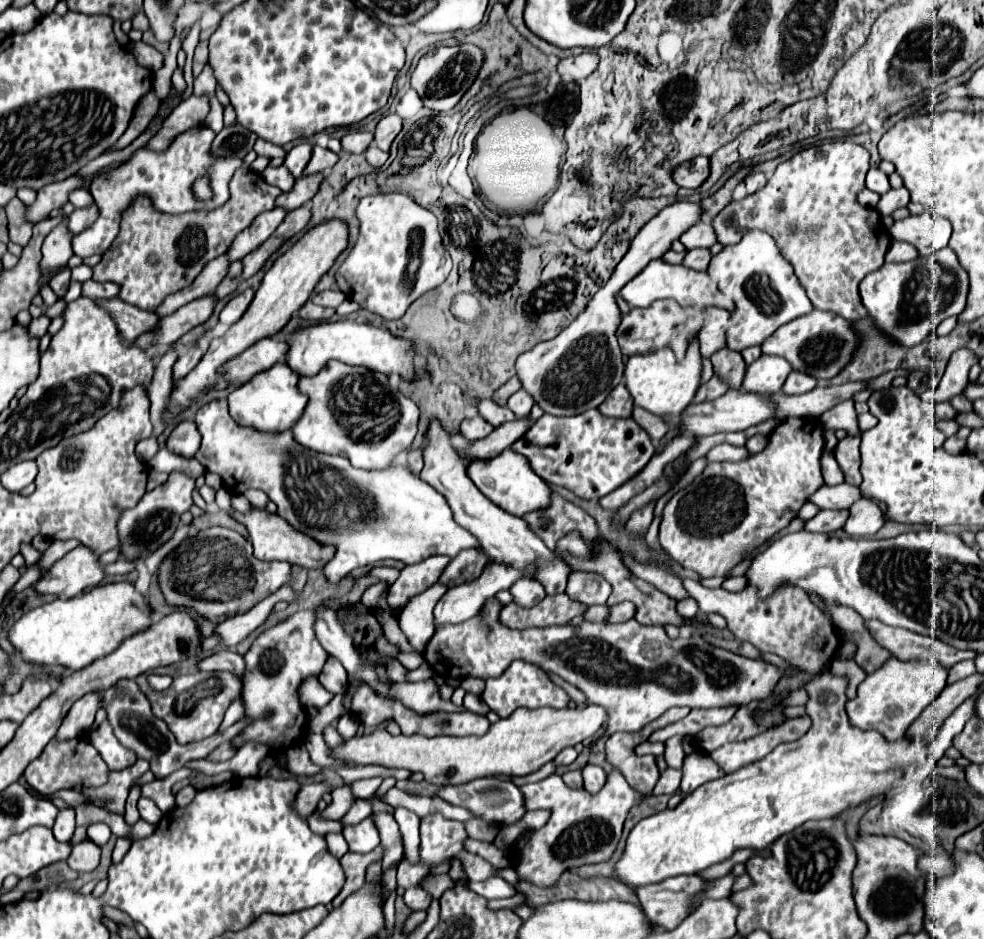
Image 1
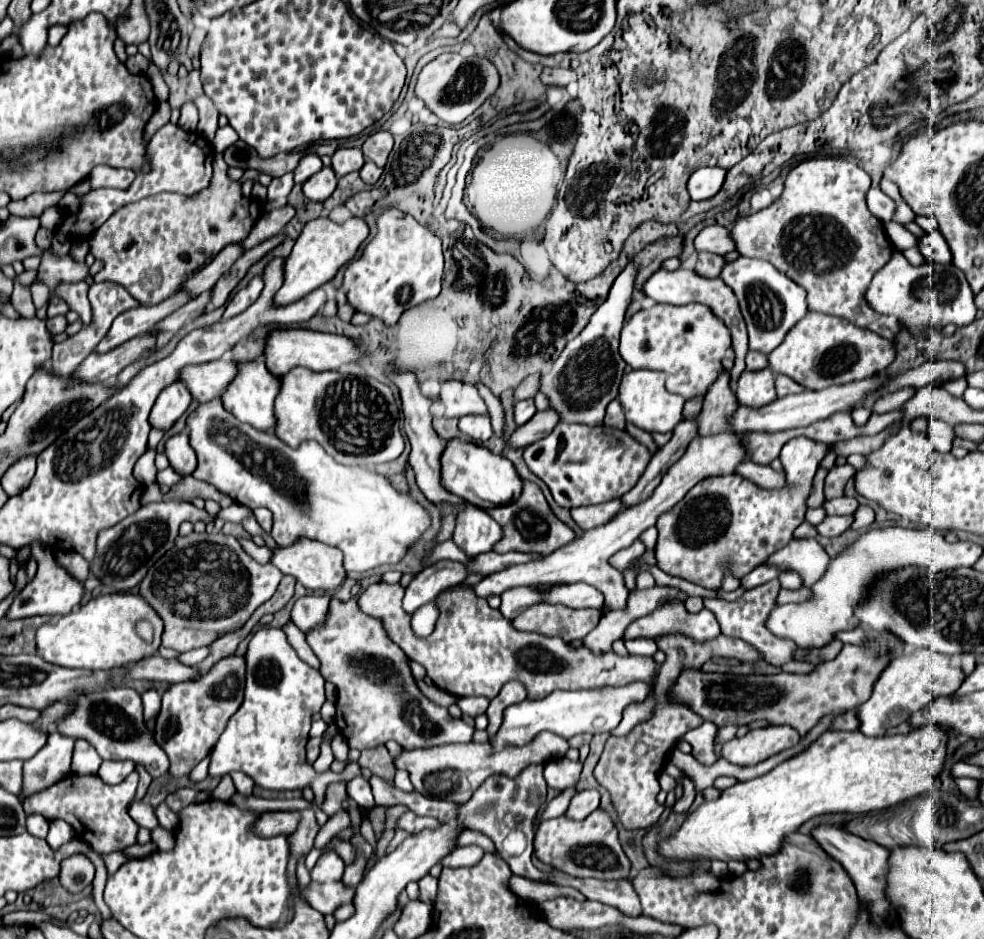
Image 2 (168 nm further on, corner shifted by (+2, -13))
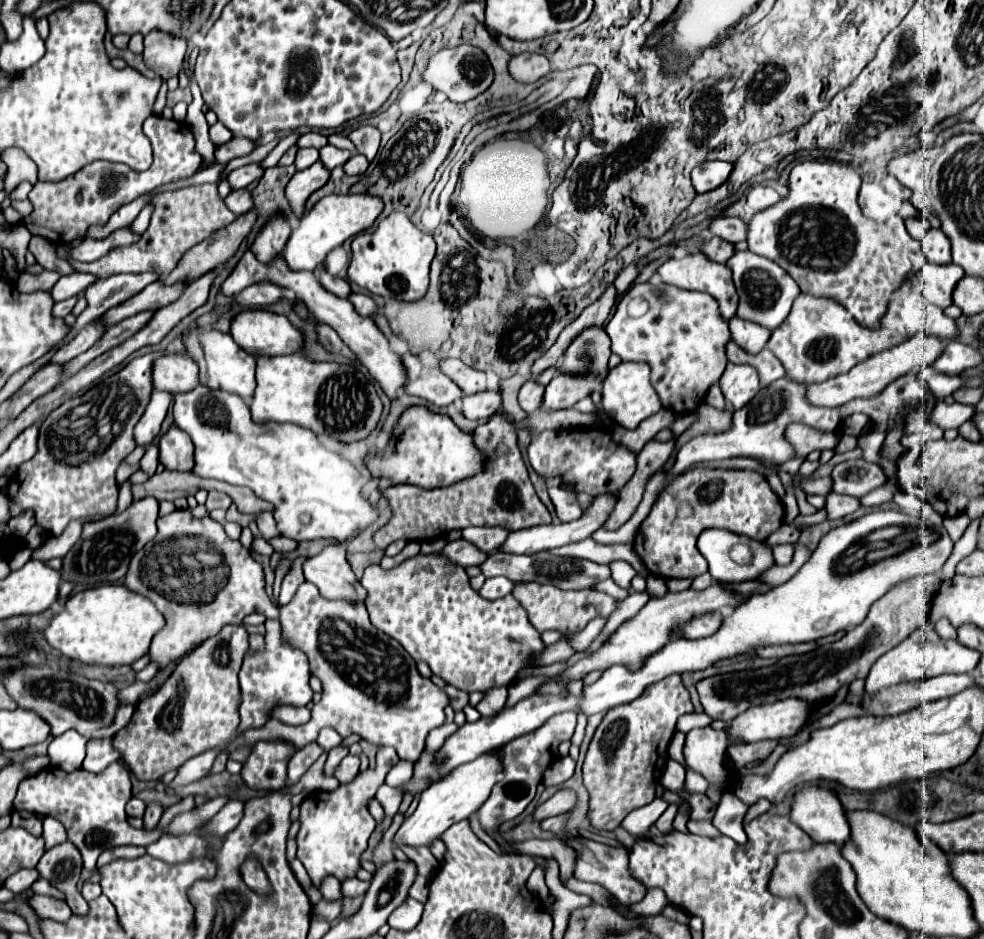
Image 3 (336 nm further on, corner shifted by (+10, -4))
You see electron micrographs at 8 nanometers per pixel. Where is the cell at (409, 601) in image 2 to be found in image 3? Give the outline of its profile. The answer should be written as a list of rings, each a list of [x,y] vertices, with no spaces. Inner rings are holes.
[[[455,540],[455,542],[447,542],[445,548],[439,552],[441,556],[445,556],[451,564],[457,564],[461,568],[469,568],[469,566],[479,566],[487,554],[479,552],[475,546],[471,546],[467,540]]]

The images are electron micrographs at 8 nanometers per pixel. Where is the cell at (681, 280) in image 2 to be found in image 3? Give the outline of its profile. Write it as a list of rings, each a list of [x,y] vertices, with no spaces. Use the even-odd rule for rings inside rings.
[[[697,252],[697,254],[689,254],[685,258],[681,258],[681,260],[677,260],[677,258],[667,260],[665,264],[659,266],[657,274],[661,276],[661,282],[665,282],[665,284],[673,284],[677,288],[699,290],[699,292],[711,294],[719,302],[723,320],[729,322],[735,316],[735,312],[737,312],[737,292],[735,292],[735,286],[733,286],[733,280],[731,280],[731,272],[725,264],[711,262],[711,260],[707,260],[705,254]]]

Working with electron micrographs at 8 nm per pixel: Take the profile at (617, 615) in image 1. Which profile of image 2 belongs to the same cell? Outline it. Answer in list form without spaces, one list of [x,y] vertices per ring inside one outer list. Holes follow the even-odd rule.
[[[673,599],[663,601],[649,615],[635,619],[625,631],[625,639],[659,639],[665,635],[683,635],[697,643],[703,643],[719,637],[721,629],[715,615],[709,609],[689,613],[681,599]]]

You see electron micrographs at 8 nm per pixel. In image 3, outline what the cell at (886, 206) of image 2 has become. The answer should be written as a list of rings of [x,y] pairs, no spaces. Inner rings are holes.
[[[865,182],[859,190],[859,206],[865,216],[873,220],[885,220],[893,216],[893,196],[883,190],[881,184]]]

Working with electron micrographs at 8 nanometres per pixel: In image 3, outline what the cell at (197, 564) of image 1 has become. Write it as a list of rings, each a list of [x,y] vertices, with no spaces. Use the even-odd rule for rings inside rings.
[[[175,510],[173,514],[161,516],[157,520],[157,528],[159,534],[131,558],[125,586],[137,594],[147,596],[165,616],[165,626],[153,636],[149,650],[151,660],[155,660],[159,668],[165,668],[171,660],[181,658],[193,646],[215,636],[225,624],[241,624],[251,612],[259,612],[267,618],[279,618],[278,604],[271,602],[265,594],[261,564],[241,542],[231,540],[219,522],[211,520],[209,516],[197,520],[189,514],[189,510]]]

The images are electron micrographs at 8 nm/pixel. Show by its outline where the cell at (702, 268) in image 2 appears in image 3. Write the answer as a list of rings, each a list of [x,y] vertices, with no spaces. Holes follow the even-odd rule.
[[[711,238],[711,240],[703,246],[701,252],[703,252],[709,260],[721,264],[721,262],[727,262],[727,260],[733,256],[735,248],[733,248],[733,244],[725,242],[725,240],[721,240],[721,238]]]

